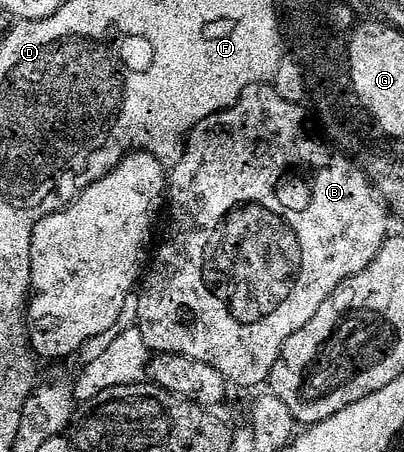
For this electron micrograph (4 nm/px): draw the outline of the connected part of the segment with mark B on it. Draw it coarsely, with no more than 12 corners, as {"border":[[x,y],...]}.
{"border":[[243,84],[166,171],[153,352],[263,384],[384,243],[351,159]]}

